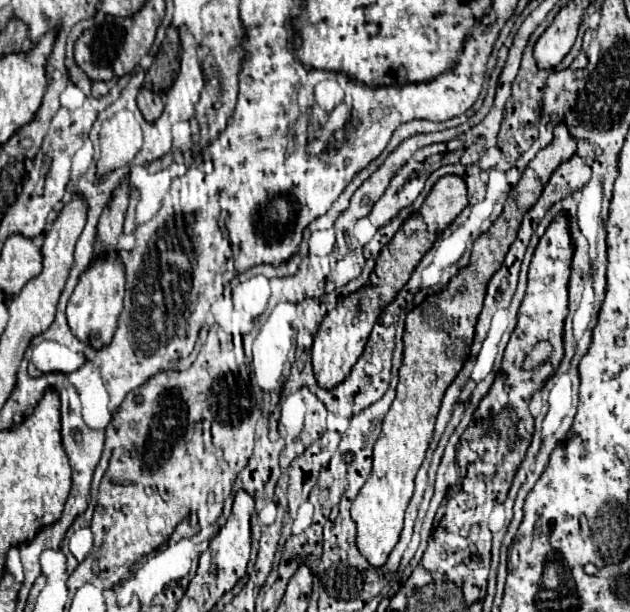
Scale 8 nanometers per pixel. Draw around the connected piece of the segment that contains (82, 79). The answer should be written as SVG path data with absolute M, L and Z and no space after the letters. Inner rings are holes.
M73 65L68 72L70 81L77 85L86 96L91 96L91 80L88 76L77 65Z

